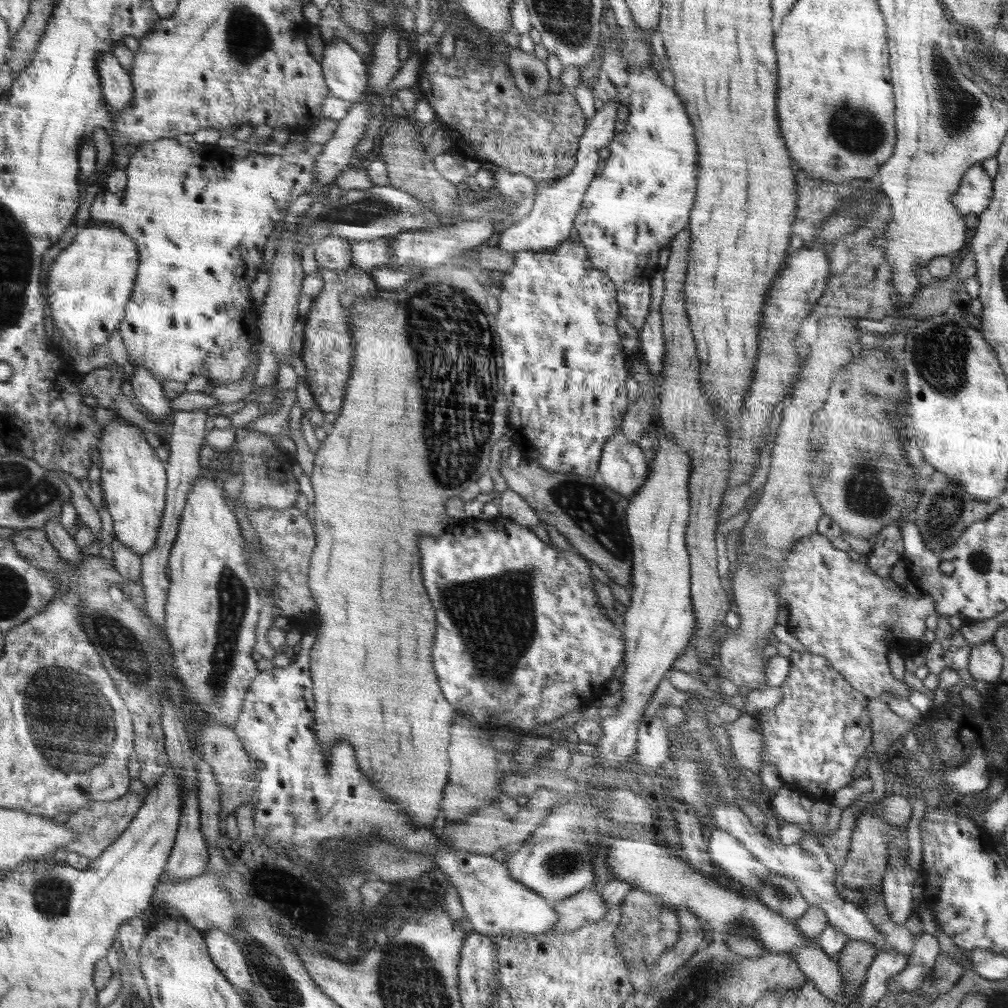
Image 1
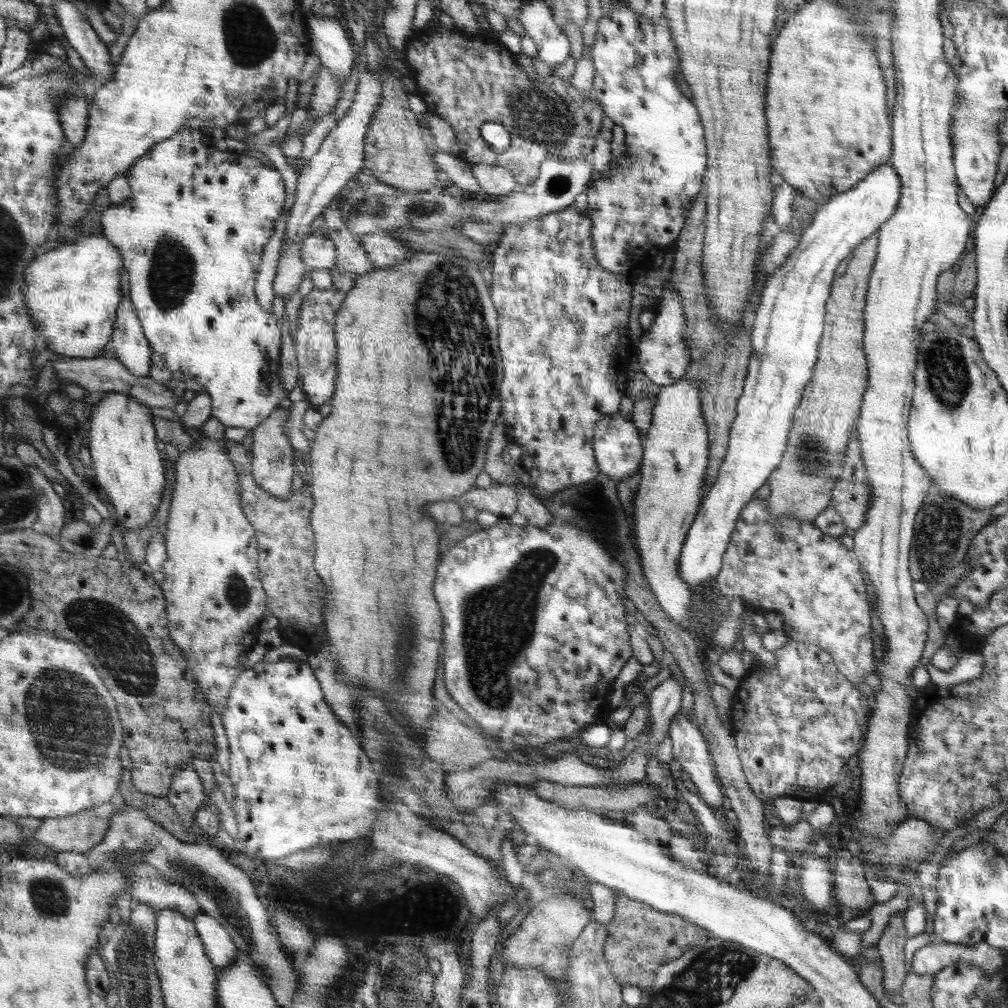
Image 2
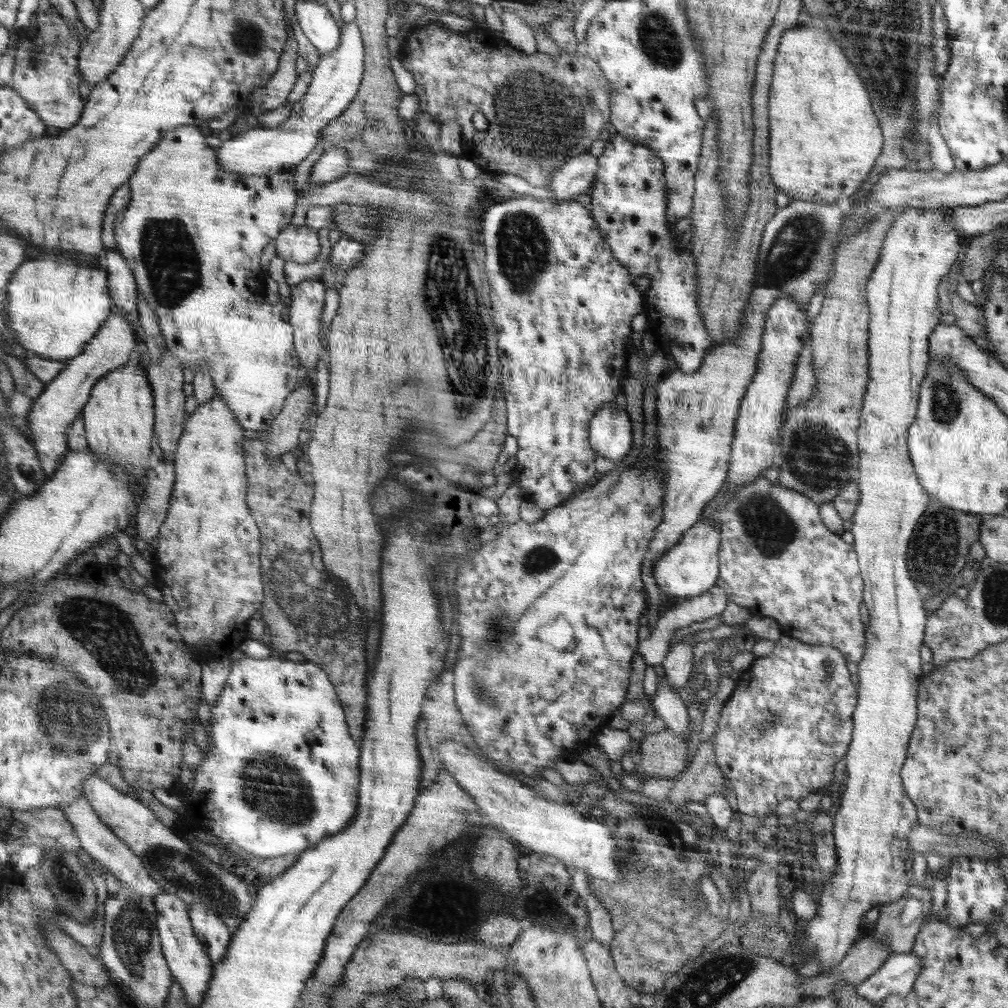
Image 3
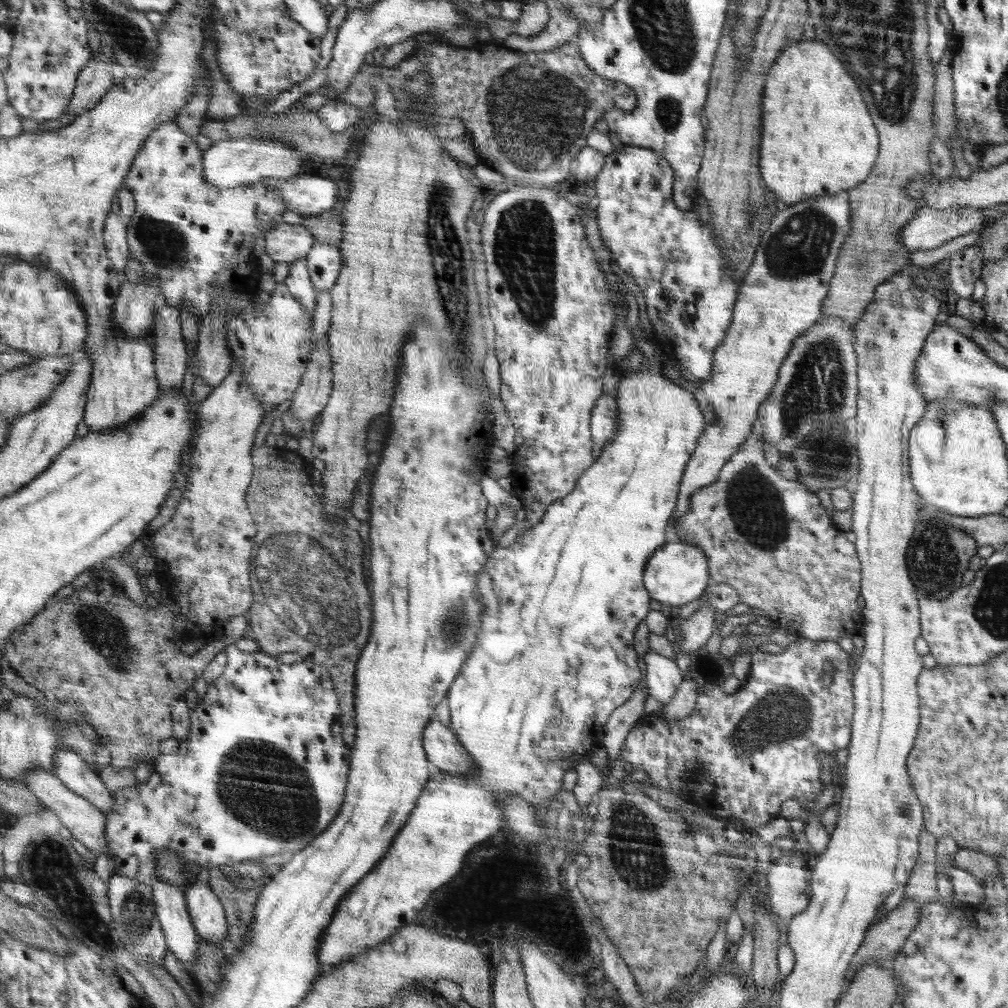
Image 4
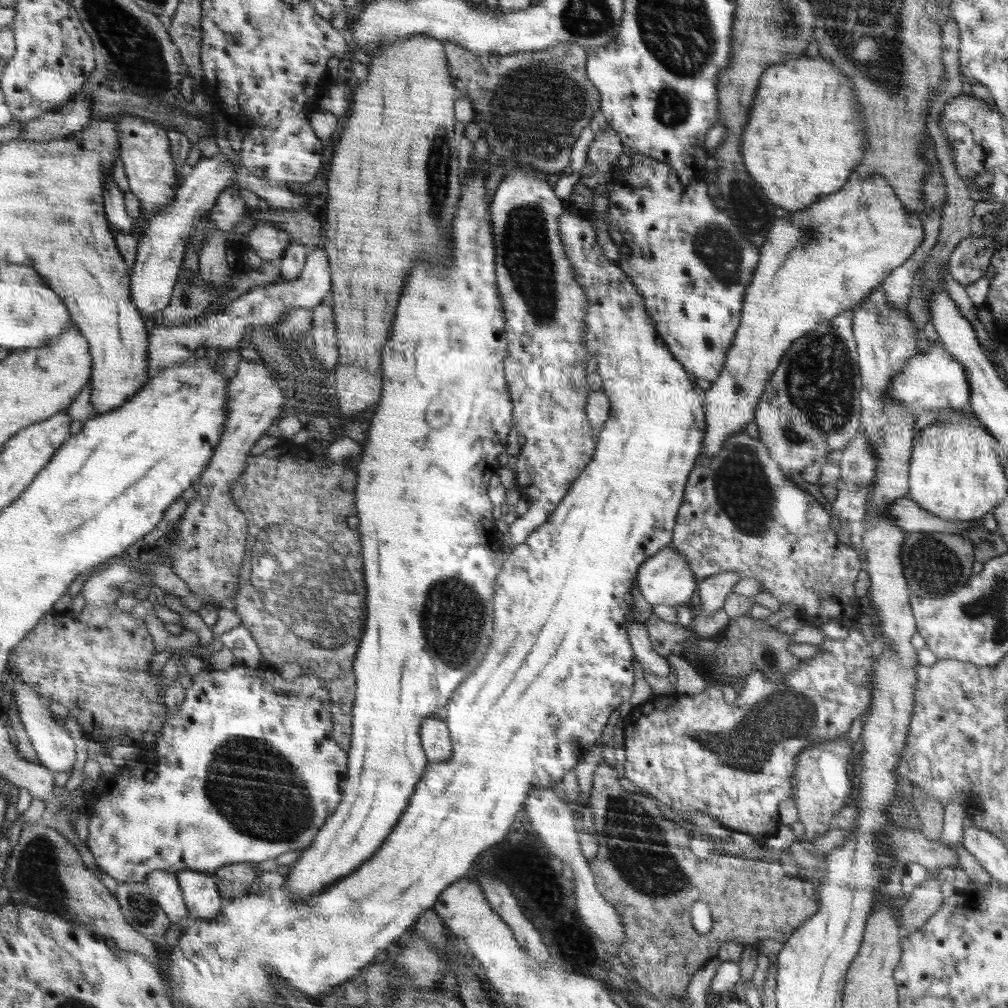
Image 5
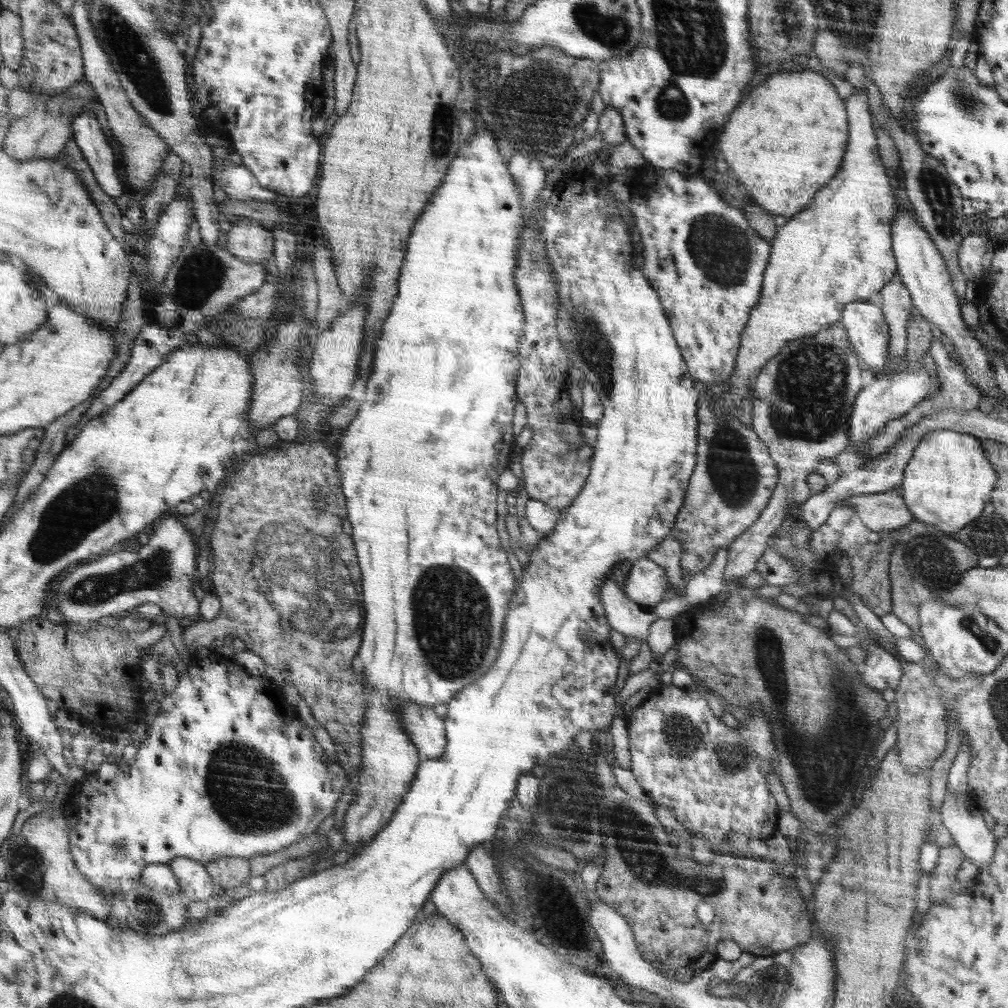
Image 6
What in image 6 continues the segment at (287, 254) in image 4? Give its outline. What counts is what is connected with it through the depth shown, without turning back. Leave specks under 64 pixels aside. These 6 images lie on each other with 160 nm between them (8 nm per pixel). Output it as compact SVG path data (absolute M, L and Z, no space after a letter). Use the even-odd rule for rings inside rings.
M241 218L232 223L226 240L226 251L248 263L260 263L272 257L276 238L260 220Z

